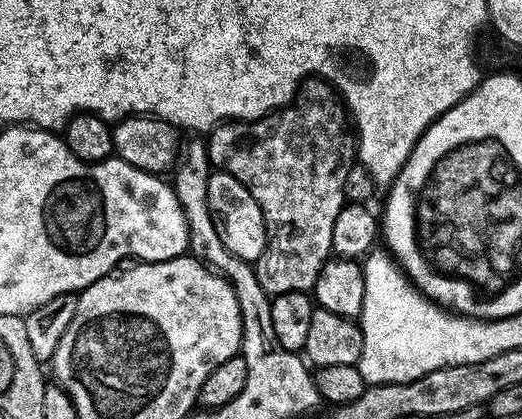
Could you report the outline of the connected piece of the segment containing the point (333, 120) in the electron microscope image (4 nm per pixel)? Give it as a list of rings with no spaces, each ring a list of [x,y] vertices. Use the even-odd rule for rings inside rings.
[[[309,77],[300,84],[295,98],[278,111],[251,121],[225,121],[207,132],[208,160],[218,171],[230,173],[258,201],[264,214],[266,245],[254,266],[258,285],[270,297],[295,291],[311,292],[318,273],[333,254],[334,220],[345,205],[346,173],[357,162],[356,140],[350,116],[331,83]]]

